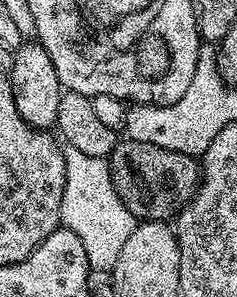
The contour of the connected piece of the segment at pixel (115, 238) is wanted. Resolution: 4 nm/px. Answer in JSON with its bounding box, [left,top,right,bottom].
[60,146,138,273]

